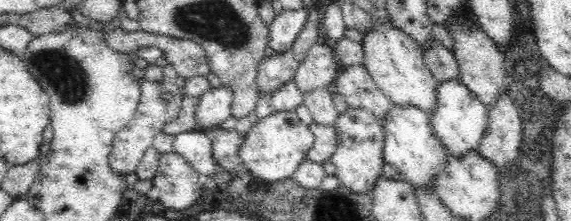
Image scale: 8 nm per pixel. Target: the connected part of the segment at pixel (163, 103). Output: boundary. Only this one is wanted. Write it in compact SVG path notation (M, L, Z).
M146 77L138 81L140 83L140 97L135 116L123 129L116 133L113 147L108 155L110 168L115 173L120 173L123 176L136 171L143 154L151 147L155 135L162 132L165 125L168 125L179 116L182 99L185 97L182 94L182 89L177 88L174 81L153 82Z

